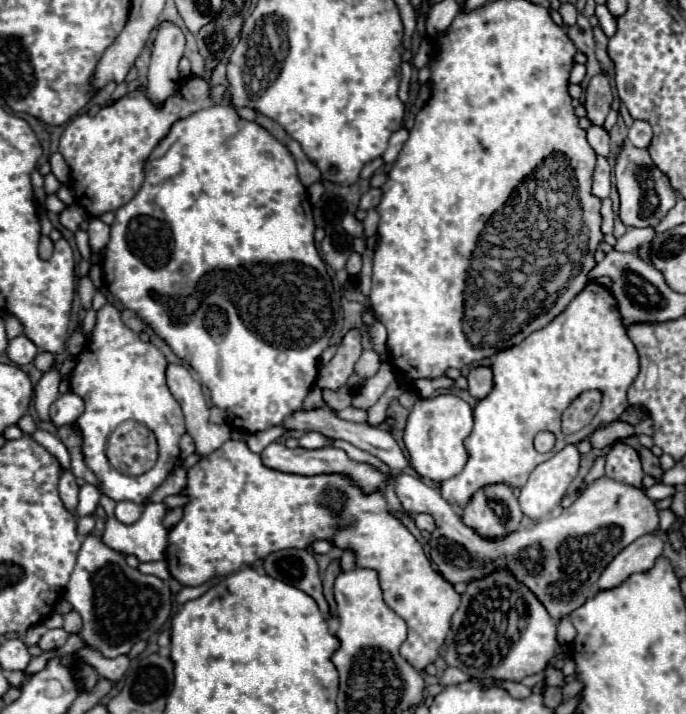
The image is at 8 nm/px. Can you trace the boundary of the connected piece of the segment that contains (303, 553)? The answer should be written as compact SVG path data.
M282 549L274 551L264 559L264 571L280 579L288 585L294 585L308 593L324 613L324 617L330 617L330 607L322 595L322 581L318 575L318 563L314 555L306 549Z

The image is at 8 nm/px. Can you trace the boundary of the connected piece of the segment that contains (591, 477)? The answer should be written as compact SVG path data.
M600 455L600 457L594 461L594 465L592 465L592 469L590 469L590 473L586 475L586 479L584 479L584 483L582 483L582 485L590 485L592 481L600 479L600 477L604 475L604 463L606 463L606 457L604 457L604 455Z

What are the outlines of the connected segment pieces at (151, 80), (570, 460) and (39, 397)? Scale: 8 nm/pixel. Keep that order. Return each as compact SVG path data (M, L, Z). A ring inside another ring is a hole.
M162 23L154 49L152 49L152 61L148 71L148 85L146 95L148 99L162 107L170 95L178 89L180 75L178 75L178 61L184 53L184 33L174 23Z
M566 445L562 451L558 451L554 457L550 457L548 461L540 463L528 477L528 481L522 485L518 501L520 501L520 509L526 517L530 517L532 521L540 521L546 515L550 515L550 511L560 503L560 499L566 495L568 485L574 481L576 473L578 473L578 463L580 463L580 453L576 449L576 445Z
M50 369L42 375L42 379L38 381L38 385L34 389L34 407L42 421L50 421L48 409L54 403L54 399L58 399L58 395L60 395L58 385L60 385L60 375L56 369Z

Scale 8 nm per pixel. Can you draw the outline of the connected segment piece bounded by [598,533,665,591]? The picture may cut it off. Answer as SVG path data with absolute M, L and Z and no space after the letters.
M654 533L644 535L642 539L636 539L634 543L630 543L630 547L626 547L612 559L612 563L598 579L598 589L600 591L614 589L622 585L632 573L650 571L650 567L654 567L656 559L662 555L664 546L665 542L662 538Z

